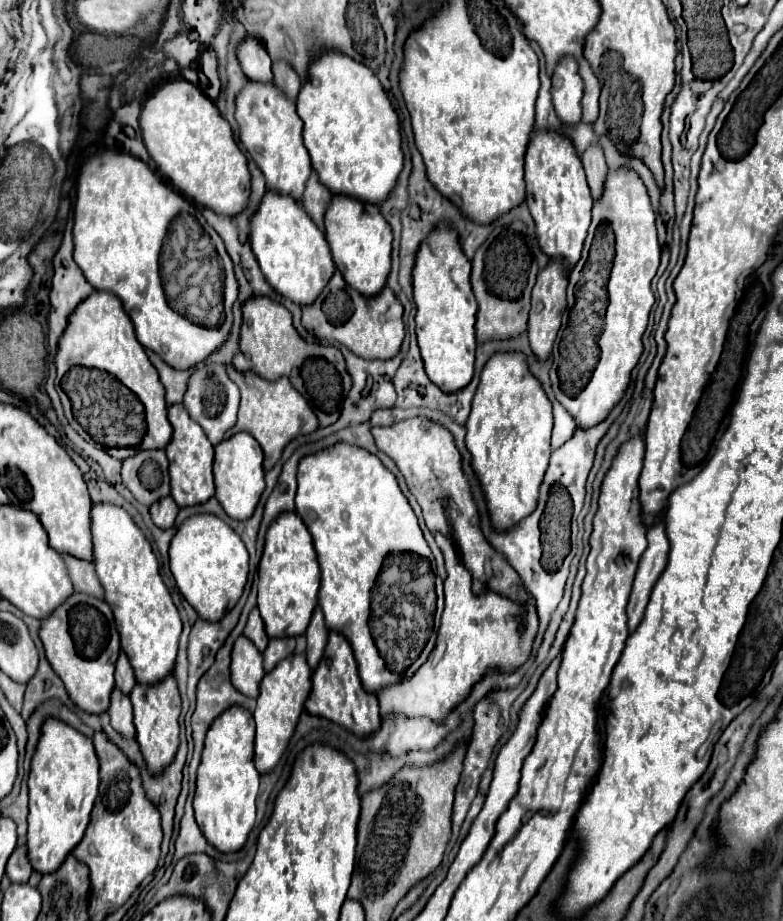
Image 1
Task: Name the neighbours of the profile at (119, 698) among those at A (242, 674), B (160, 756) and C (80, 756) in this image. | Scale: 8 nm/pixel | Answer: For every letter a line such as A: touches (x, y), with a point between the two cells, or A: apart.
A: apart
B: touches (132, 715)
C: apart

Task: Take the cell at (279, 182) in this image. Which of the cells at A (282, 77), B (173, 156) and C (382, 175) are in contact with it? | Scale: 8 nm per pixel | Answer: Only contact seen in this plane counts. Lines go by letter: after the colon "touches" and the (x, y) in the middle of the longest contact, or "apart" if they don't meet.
A: touches (282, 91)
B: touches (242, 148)
C: touches (302, 134)

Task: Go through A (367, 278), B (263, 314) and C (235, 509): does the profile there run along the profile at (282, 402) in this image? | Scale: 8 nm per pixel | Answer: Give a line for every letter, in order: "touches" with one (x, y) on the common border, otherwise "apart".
A: apart
B: touches (258, 374)
C: touches (258, 445)

